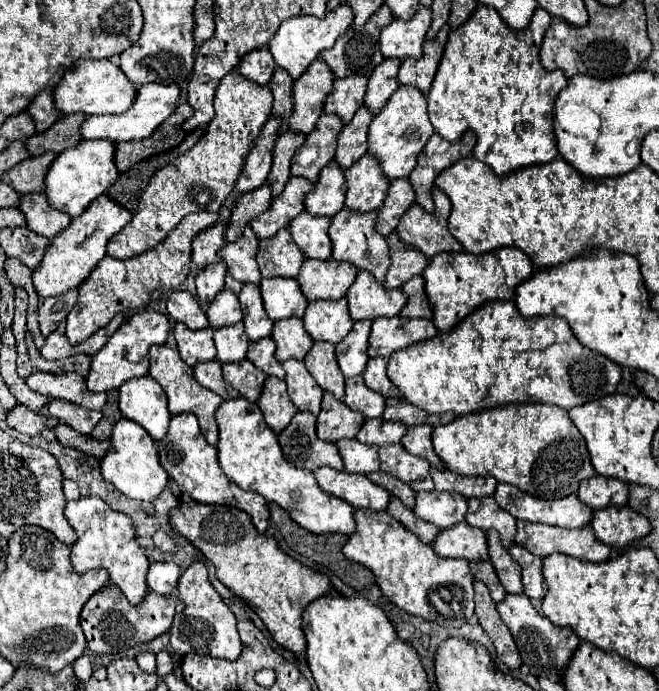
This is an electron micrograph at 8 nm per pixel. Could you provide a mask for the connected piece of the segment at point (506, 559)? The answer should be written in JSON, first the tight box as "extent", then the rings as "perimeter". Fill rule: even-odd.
{"extent":[488,530,524,594],"perimeter":[[[488,530],[488,550],[490,550],[490,562],[506,588],[508,594],[524,594],[522,590],[522,570],[518,562],[512,560],[508,550],[500,544],[500,534],[496,530]]]}

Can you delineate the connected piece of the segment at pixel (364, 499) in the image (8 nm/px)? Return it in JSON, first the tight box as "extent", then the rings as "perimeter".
{"extent":[316,468,390,510],"perimeter":[[[318,468],[316,482],[324,492],[346,500],[354,508],[386,510],[390,502],[390,494],[362,474],[348,474],[344,470],[338,472],[332,468]]]}

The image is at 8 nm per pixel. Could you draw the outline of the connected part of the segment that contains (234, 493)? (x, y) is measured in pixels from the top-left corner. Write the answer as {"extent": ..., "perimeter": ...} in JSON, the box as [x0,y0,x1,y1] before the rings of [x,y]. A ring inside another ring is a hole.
{"extent":[156,414,270,532],"perimeter":[[[194,414],[172,416],[166,438],[156,442],[156,446],[160,454],[160,464],[166,468],[170,478],[180,484],[184,494],[188,494],[192,500],[202,502],[202,504],[226,504],[226,506],[242,508],[244,512],[250,514],[256,530],[266,532],[268,520],[270,520],[266,500],[256,492],[246,492],[238,488],[234,482],[226,478],[226,474],[218,466],[218,452],[214,446],[210,446],[204,440],[200,426],[198,426],[198,418],[194,418]]]}

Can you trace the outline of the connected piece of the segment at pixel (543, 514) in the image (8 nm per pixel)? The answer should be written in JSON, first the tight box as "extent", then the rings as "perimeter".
{"extent":[494,484,592,528],"perimeter":[[[498,484],[494,498],[502,510],[518,520],[560,528],[584,528],[592,518],[592,508],[580,502],[576,494],[560,500],[538,500],[512,484]]]}

